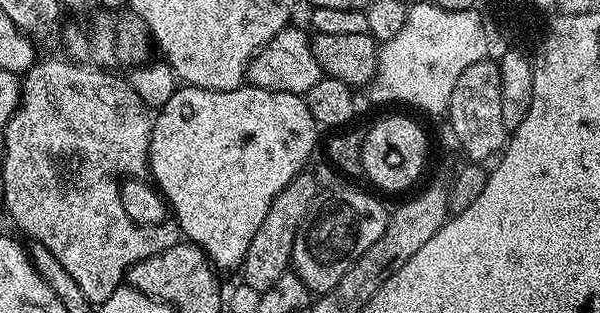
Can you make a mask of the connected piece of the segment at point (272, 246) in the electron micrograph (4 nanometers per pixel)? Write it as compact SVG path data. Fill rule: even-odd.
M302 172L290 180L287 188L283 188L283 192L275 196L275 200L271 200L271 208L267 208L267 217L263 224L259 224L259 232L255 232L251 248L247 250L247 256L239 267L240 277L247 284L251 284L251 288L259 291L271 288L271 284L275 284L275 280L279 280L279 276L283 276L290 269L295 236L318 196L316 180L309 172Z

